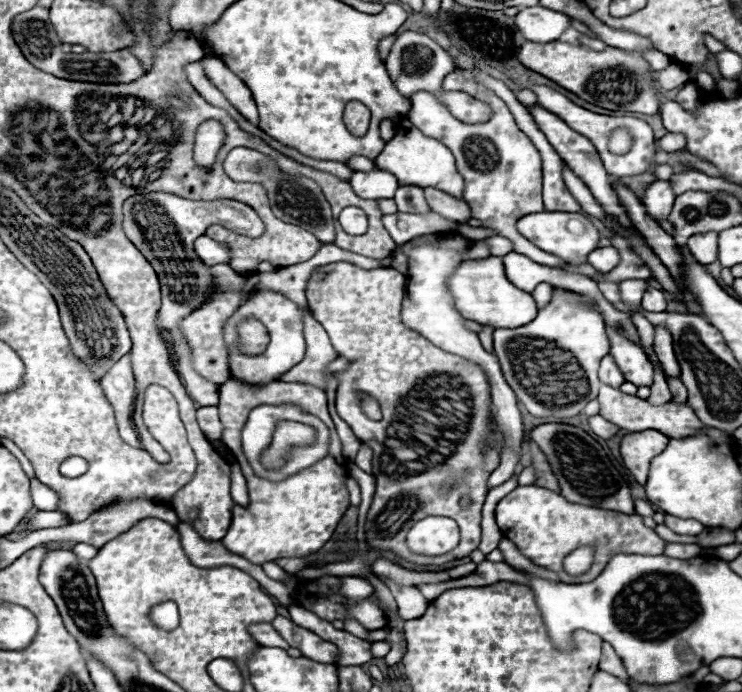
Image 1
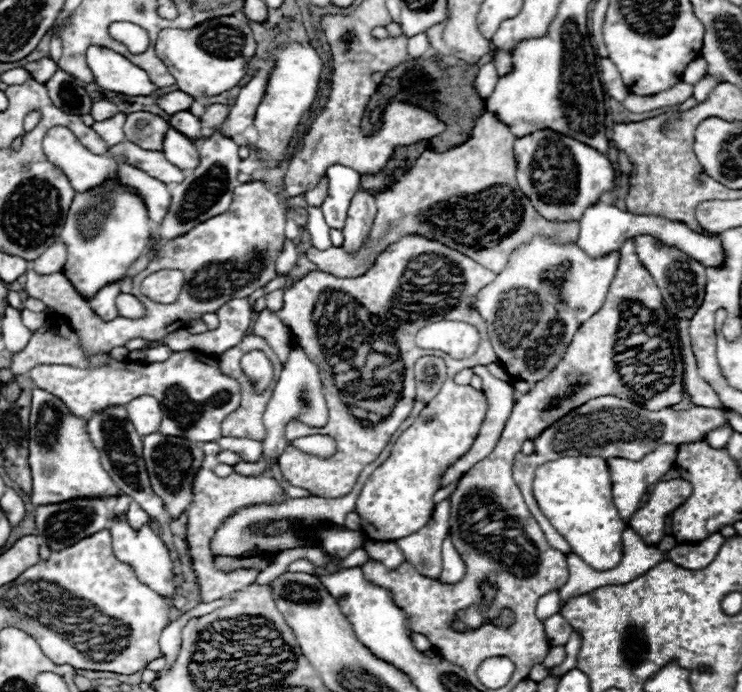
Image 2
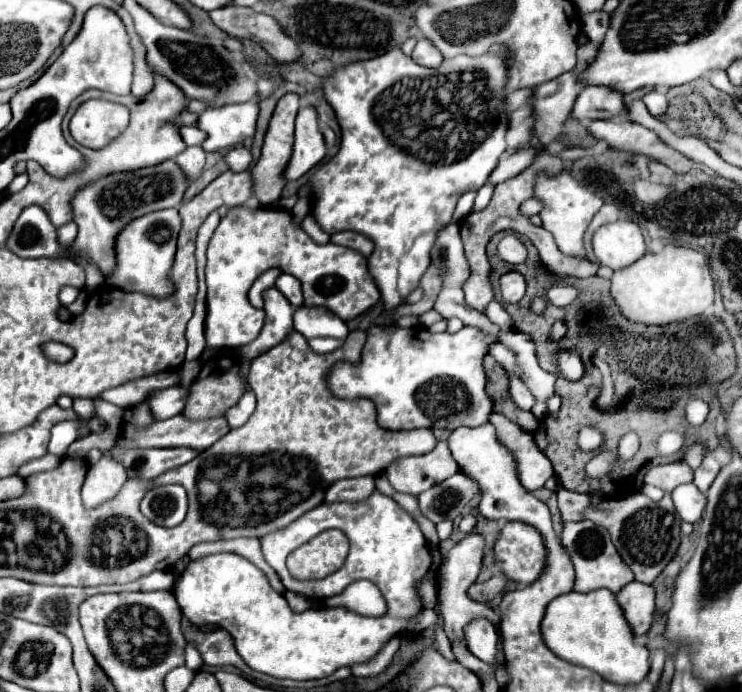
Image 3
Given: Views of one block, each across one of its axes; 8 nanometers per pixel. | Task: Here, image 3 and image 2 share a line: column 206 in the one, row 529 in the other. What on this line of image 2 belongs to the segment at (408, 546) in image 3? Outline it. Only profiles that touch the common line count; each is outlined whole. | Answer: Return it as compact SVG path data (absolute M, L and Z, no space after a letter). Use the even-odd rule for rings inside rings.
M576 456L546 462L536 470L532 492L540 510L558 534L564 536L574 554L598 571L618 566L622 560L622 532L626 524L620 520L612 502L612 482L604 458Z

